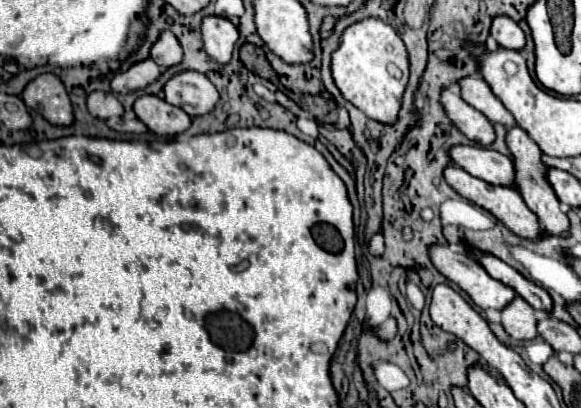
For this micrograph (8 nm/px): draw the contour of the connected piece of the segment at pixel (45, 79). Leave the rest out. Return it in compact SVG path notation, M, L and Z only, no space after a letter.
M43 73L33 79L21 97L29 109L41 113L51 125L69 127L73 123L73 107L69 95L59 77L53 73Z

